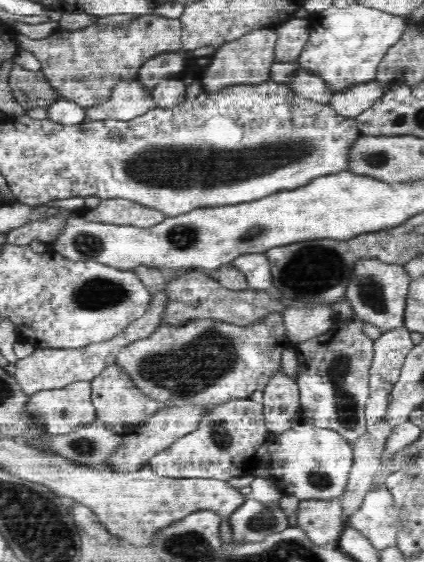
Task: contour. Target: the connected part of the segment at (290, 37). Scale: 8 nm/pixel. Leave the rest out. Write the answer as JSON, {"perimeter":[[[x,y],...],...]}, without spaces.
{"perimeter":[[[293,16],[277,25],[275,29],[277,31],[276,60],[279,62],[297,62],[310,38],[310,27],[307,19]]]}

